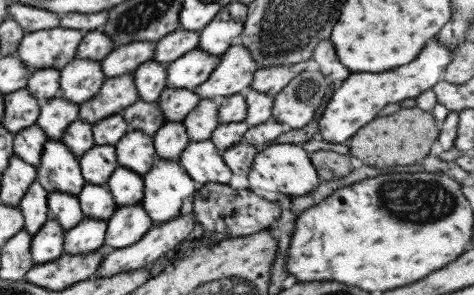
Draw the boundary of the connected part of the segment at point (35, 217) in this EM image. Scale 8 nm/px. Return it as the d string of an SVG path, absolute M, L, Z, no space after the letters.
M34 181L26 189L17 206L23 218L23 229L32 238L48 220L46 198L47 191Z

